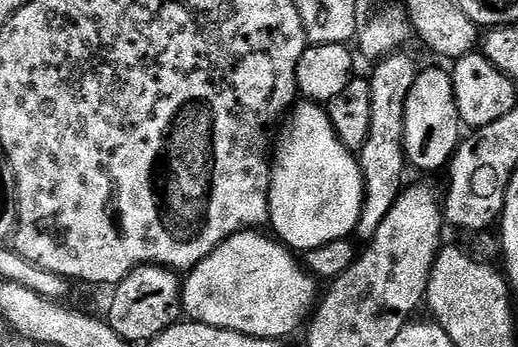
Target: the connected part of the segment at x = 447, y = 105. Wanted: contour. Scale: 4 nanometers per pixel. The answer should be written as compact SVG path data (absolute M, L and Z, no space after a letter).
M419 69L404 108L404 148L407 163L418 170L438 170L441 166L443 169L453 158L454 151L463 138L464 127L456 108L456 96L449 73L445 69Z

